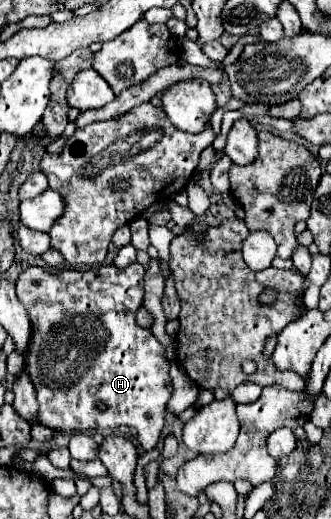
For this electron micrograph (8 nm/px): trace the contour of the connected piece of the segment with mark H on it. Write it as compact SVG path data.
M132 264L130 268L124 268L122 272L116 272L114 266L98 266L90 270L46 270L46 268L26 268L18 282L16 282L16 294L18 300L26 306L28 316L34 326L34 342L30 348L28 356L28 372L32 376L36 394L38 394L38 422L48 426L48 428L58 428L58 430L88 430L88 428L118 428L118 426L134 426L138 430L138 442L144 452L150 452L160 438L160 430L164 428L164 416L166 416L166 404L172 396L172 380L168 374L168 358L164 348L158 344L158 340L152 336L150 330L140 328L134 320L136 310L142 304L142 276L144 276L144 266L142 264Z

